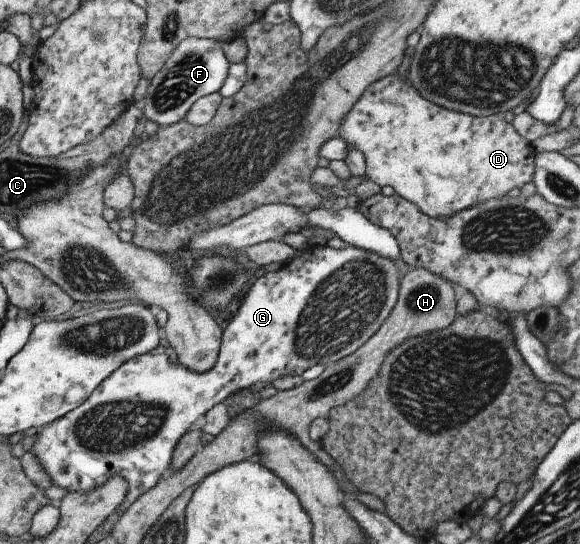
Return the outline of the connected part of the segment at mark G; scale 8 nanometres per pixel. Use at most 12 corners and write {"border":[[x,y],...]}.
{"border":[[311,244],[246,291],[216,363],[126,360],[30,451],[52,484],[169,470],[212,406],[355,352],[393,261]]}

